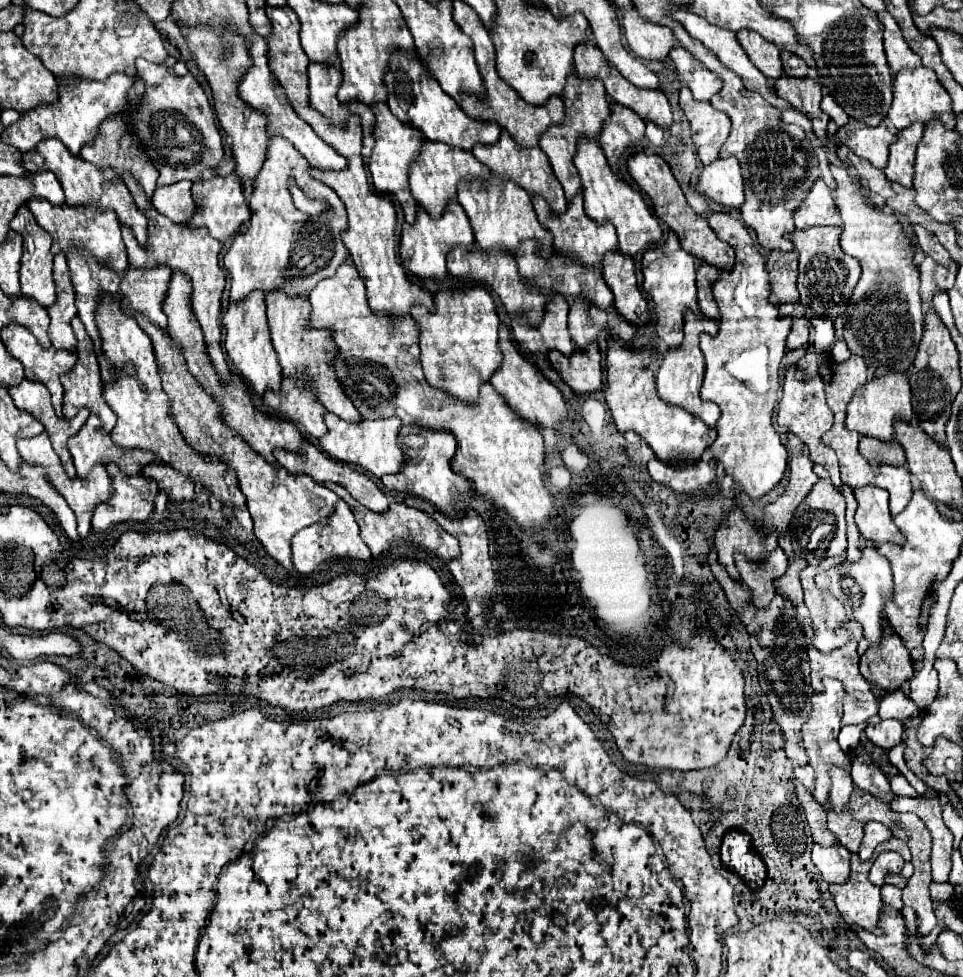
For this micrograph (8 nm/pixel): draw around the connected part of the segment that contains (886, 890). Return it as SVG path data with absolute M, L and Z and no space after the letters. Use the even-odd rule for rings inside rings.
M885 884L883 888L881 888L881 896L883 896L883 900L889 904L889 906L893 906L893 908L903 908L903 902L901 902L901 890L897 888L897 886L889 886L889 884Z

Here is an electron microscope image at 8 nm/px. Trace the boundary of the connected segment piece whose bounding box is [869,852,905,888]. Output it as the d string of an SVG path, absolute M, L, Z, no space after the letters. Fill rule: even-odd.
M881 852L875 858L875 862L871 866L871 872L869 872L871 884L875 884L875 886L881 888L885 884L883 882L885 874L899 874L901 868L903 868L903 864L905 864L905 860L901 858L901 854L897 854L897 852Z

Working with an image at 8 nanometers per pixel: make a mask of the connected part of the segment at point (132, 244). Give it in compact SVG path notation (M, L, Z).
M151 200L147 204L149 204L149 208L145 212L149 218L149 222L147 222L147 248L139 248L139 242L135 240L135 236L131 236L131 228L123 228L123 242L127 246L129 264L139 266L139 268L155 268L159 264L167 264L173 270L181 270L181 272L191 276L191 282L193 282L191 306L193 306L193 312L203 328L209 358L215 364L219 378L229 380L229 368L227 368L225 354L221 350L221 328L219 328L221 294L225 288L225 274L219 268L221 242L211 238L207 228L187 228L185 224L175 224L173 220L157 214Z

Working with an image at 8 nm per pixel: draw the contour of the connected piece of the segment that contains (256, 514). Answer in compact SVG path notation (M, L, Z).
M137 316L137 324L153 340L163 390L171 398L171 414L183 438L197 452L213 454L229 464L229 468L237 470L241 492L247 498L247 508L255 522L255 536L265 546L269 556L273 556L283 568L295 572L291 562L291 536L297 534L301 528L311 526L313 518L331 516L339 496L325 486L317 486L317 482L313 482L309 476L291 476L283 466L269 466L267 460L263 460L263 456L259 456L235 430L229 430L223 420L219 420L219 404L215 404L211 396L207 396L203 386L191 376L191 372L187 372L183 352L179 352L179 346L175 344L175 340L171 340L167 330L157 328L145 316Z

